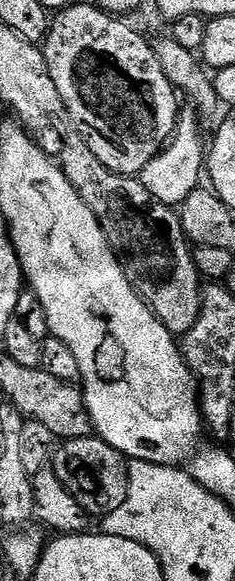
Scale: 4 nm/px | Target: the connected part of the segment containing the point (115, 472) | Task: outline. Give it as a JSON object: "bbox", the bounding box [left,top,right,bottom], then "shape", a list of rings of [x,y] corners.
{"bbox":[51,437,128,517],"shape":[[[99,437],[66,439],[57,448],[51,469],[63,481],[63,485],[77,496],[79,505],[91,517],[104,517],[114,513],[127,499],[128,462],[115,448]]]}

